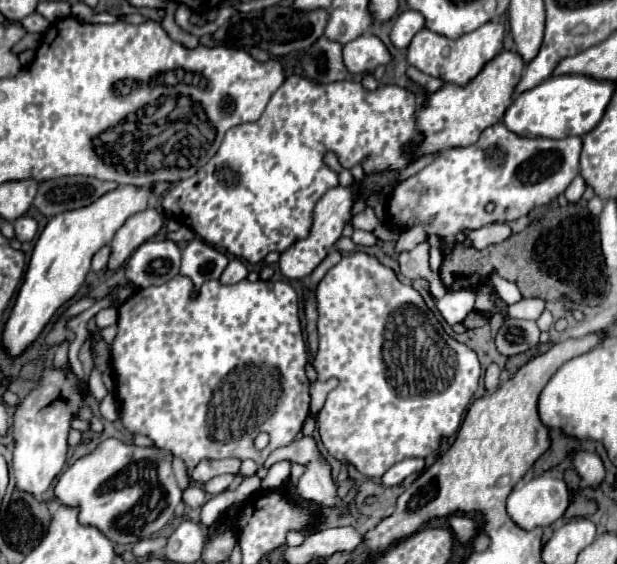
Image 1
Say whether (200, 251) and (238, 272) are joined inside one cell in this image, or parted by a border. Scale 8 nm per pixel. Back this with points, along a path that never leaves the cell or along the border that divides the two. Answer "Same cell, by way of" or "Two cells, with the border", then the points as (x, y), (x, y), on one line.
Two cells, with the border (220, 279), (221, 274), (225, 271), (225, 268), (227, 267), (227, 264), (229, 264), (231, 258)

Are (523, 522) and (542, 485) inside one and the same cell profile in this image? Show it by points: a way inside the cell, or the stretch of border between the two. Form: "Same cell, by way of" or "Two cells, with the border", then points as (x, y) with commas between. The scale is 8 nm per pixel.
Same cell, by way of (521, 510)

